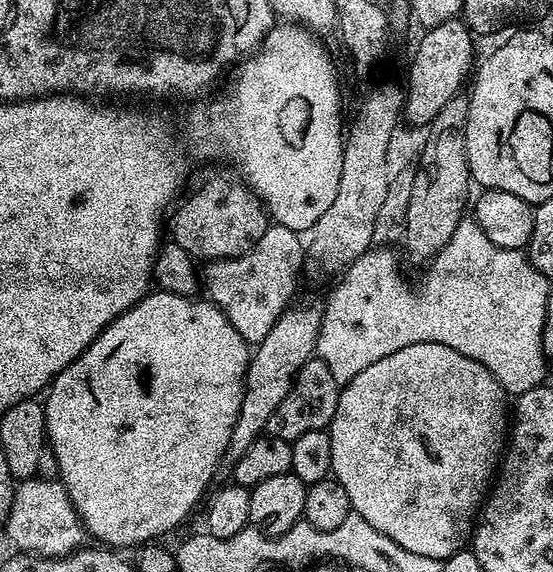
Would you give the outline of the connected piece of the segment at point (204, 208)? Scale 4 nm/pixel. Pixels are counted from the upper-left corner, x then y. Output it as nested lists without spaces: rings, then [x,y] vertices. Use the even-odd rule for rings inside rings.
[[[227,172],[201,173],[195,189],[174,205],[169,216],[170,239],[199,262],[234,260],[251,249],[269,226],[263,201],[238,175]]]

